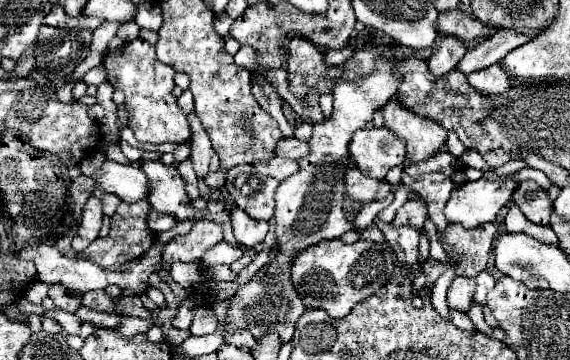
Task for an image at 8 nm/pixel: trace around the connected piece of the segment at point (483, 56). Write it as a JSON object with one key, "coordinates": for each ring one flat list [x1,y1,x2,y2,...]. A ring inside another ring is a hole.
{"coordinates":[[499,30,491,38,487,38,485,42,481,42,477,48,467,52,463,56,463,60,457,64,457,68,463,74,471,74,475,70,483,70,487,66,493,66,493,64,501,62,507,52,533,40,535,36,537,34,519,34,513,30]]}

